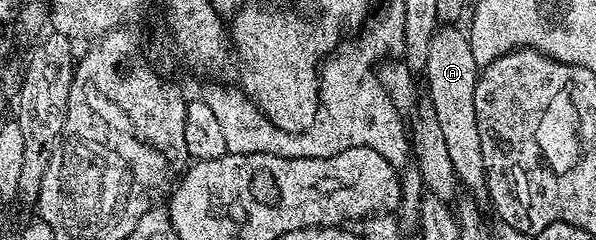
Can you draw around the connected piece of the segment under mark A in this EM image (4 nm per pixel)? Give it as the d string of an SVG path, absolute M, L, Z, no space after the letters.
M454 25L439 26L428 45L428 61L424 78L430 90L428 102L436 113L436 121L440 121L440 130L444 133L444 142L450 154L454 172L459 184L475 199L482 201L487 198L486 174L484 173L484 152L480 149L480 129L476 129L476 85L480 69L476 65L476 57L472 57L472 45L465 30L457 31Z

